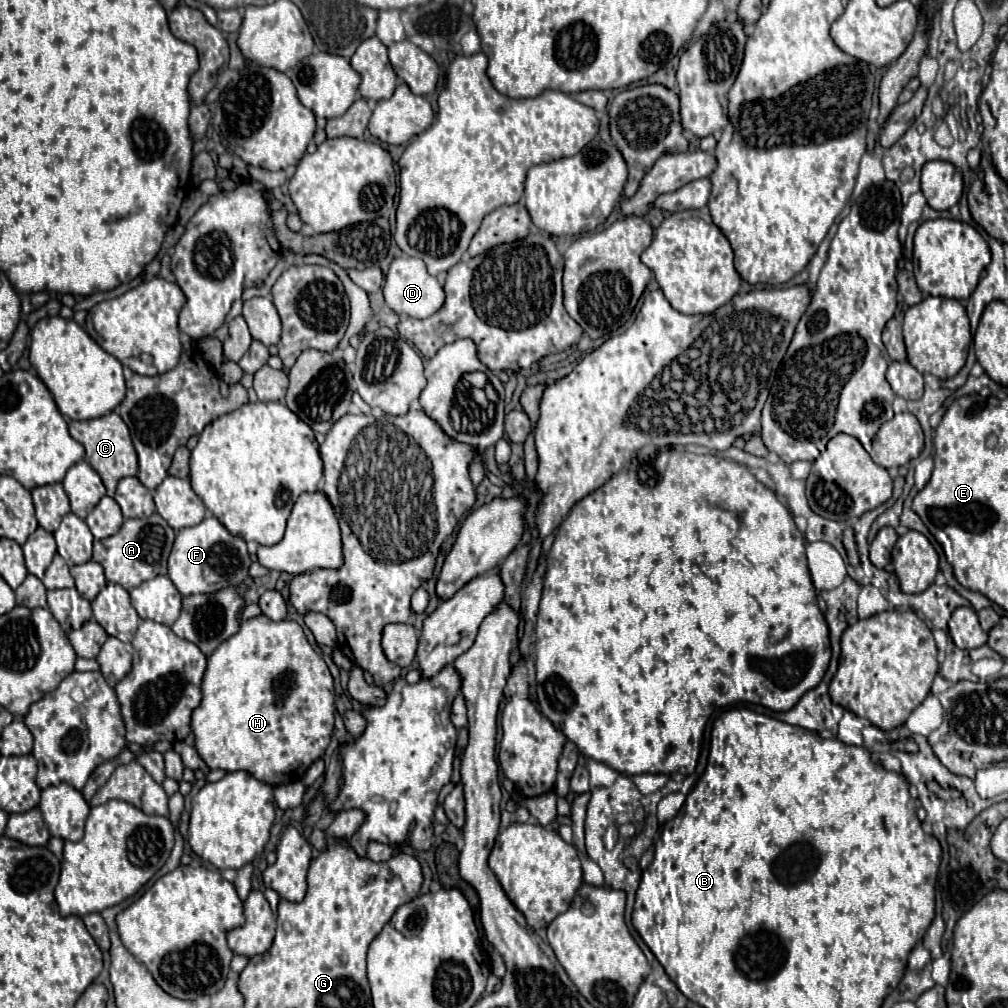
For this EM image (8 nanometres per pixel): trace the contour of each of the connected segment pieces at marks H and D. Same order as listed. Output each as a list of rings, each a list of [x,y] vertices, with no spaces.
[[[263,614],[243,620],[239,632],[207,658],[201,690],[203,698],[193,710],[191,730],[195,734],[195,750],[211,770],[247,770],[257,780],[279,786],[301,780],[331,742],[335,718],[333,678],[323,658],[307,642],[303,628],[293,620],[273,622]]]
[[[401,256],[395,258],[389,266],[389,272],[385,274],[385,286],[383,286],[383,296],[385,296],[385,304],[397,312],[397,314],[407,314],[413,318],[429,318],[433,316],[445,300],[445,292],[443,286],[437,282],[435,276],[431,276],[425,268],[425,262],[421,262],[419,258],[411,258],[411,256]]]

